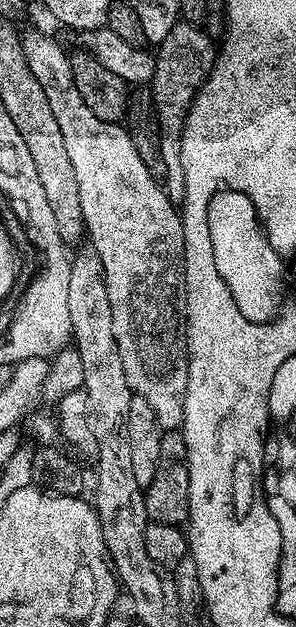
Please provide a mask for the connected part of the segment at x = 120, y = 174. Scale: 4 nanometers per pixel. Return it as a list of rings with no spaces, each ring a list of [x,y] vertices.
[[[26,32],[22,33],[23,49],[25,50],[25,62],[29,62],[29,70],[33,70],[33,78],[37,78],[41,90],[45,90],[45,98],[49,102],[49,107],[53,109],[53,115],[57,117],[57,126],[61,126],[61,135],[65,137],[65,150],[69,153],[69,159],[73,162],[73,171],[77,174],[77,190],[81,190],[81,214],[83,215],[83,227],[86,235],[89,237],[89,243],[97,250],[97,255],[101,258],[101,266],[105,266],[105,290],[109,290],[109,306],[113,306],[113,338],[117,338],[117,350],[121,354],[121,366],[125,366],[125,378],[129,382],[132,393],[140,396],[152,406],[156,415],[156,420],[159,423],[160,429],[163,430],[179,430],[183,427],[183,419],[185,418],[185,394],[187,393],[187,383],[189,382],[189,362],[187,361],[187,342],[185,339],[185,313],[187,311],[187,287],[185,286],[185,230],[183,229],[183,218],[180,209],[175,205],[167,193],[163,191],[163,185],[160,181],[154,180],[149,174],[149,170],[145,170],[145,162],[141,162],[141,154],[137,154],[137,146],[133,146],[131,135],[127,132],[126,127],[122,123],[116,122],[110,124],[101,118],[97,118],[97,114],[93,114],[93,110],[89,110],[89,106],[85,106],[84,100],[81,99],[81,94],[77,94],[77,86],[73,86],[73,70],[71,69],[71,56],[66,52],[57,41],[49,36],[45,36],[41,32]]]

